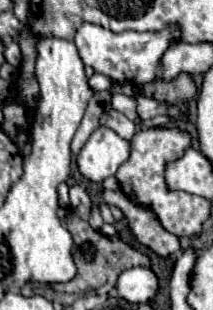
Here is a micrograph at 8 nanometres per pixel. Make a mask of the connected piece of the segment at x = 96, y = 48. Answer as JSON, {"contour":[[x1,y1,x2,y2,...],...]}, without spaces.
{"contour":[[83,22,81,28,75,34,75,46,79,50,79,56,85,66,91,66,99,74,111,76,115,82,133,82,137,86,143,86,157,76,157,66,161,54,173,44,173,40,179,38,179,32,175,28,165,28,161,32,135,32,125,30,121,34,115,34,103,26,95,26,91,22]]}

